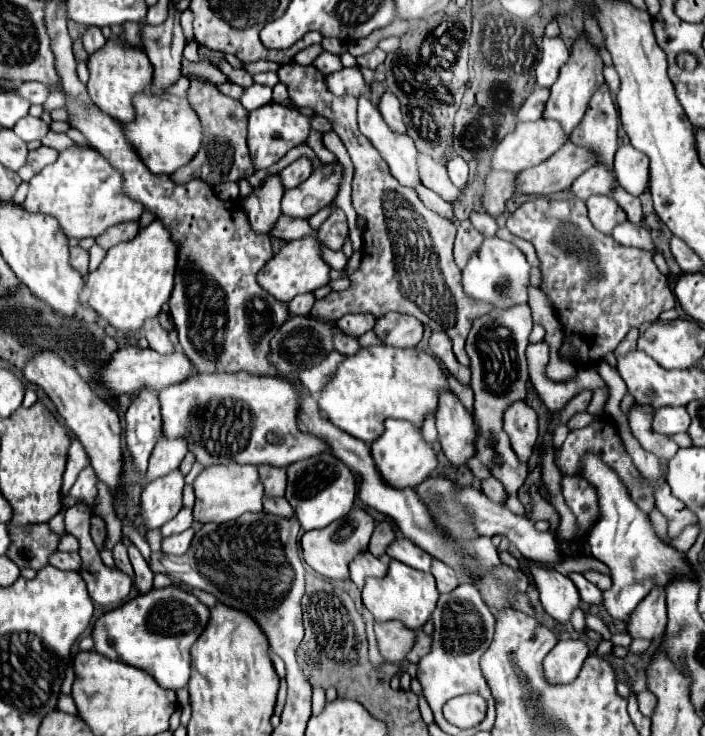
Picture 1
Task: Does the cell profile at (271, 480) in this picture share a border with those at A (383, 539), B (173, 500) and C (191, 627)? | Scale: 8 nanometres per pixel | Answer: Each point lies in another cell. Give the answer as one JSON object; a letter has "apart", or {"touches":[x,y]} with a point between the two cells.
{"A":"apart","B":"apart","C":"apart"}

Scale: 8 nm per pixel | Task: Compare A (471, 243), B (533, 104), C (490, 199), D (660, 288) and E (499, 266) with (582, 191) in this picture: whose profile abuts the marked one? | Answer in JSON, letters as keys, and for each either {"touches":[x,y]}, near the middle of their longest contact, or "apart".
{"A":"apart","B":"apart","C":"apart","D":{"touches":[577,198]},"E":"apart"}

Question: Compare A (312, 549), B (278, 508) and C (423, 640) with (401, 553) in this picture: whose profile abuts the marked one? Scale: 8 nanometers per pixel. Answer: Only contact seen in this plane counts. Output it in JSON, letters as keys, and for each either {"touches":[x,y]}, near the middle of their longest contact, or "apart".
{"A":"apart","B":"apart","C":"apart"}

